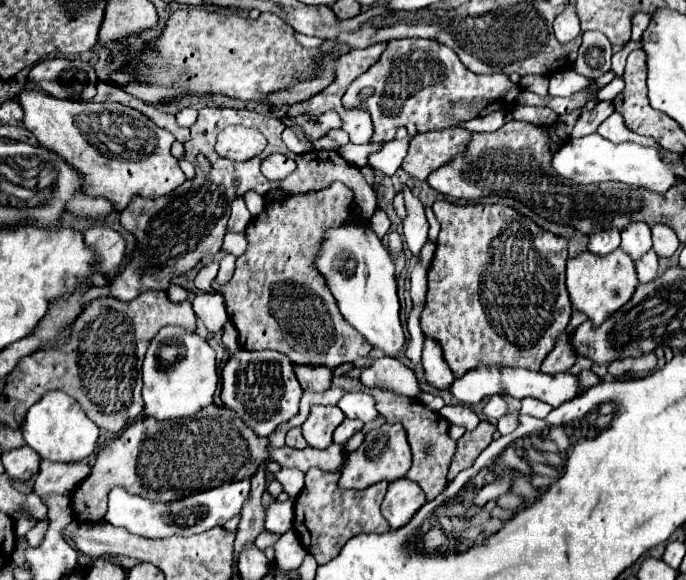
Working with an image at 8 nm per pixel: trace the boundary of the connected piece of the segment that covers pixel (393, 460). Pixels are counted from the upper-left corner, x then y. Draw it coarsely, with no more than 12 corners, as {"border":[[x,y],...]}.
{"border":[[383,424],[347,456],[341,488],[393,482],[411,468],[401,424]]}

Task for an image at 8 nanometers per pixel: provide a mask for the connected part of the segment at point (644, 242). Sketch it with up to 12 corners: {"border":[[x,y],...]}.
{"border":[[643,222],[621,232],[621,250],[639,260],[651,248],[651,228]]}

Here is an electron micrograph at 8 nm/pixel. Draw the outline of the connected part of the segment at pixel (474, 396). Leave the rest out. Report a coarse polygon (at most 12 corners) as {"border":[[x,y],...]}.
{"border":[[473,368],[451,394],[477,404],[493,394],[557,408],[581,392],[575,374]]}

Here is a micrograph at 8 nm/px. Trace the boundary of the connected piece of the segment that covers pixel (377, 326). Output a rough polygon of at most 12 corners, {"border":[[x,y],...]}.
{"border":[[369,224],[329,228],[315,268],[343,318],[395,358],[395,266]]}

